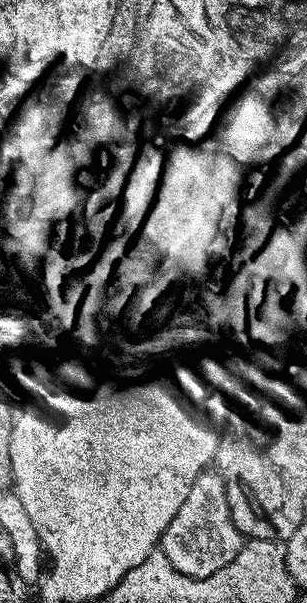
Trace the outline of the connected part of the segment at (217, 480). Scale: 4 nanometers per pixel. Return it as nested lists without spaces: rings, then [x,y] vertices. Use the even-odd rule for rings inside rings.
[[[205,470],[194,478],[194,486],[190,486],[186,502],[182,502],[170,526],[166,526],[158,548],[166,554],[166,558],[170,558],[170,566],[174,566],[178,574],[207,578],[222,570],[222,566],[230,566],[230,562],[238,558],[245,542],[244,535],[234,526],[234,518],[230,518],[230,502],[226,498],[224,479],[215,470]]]

